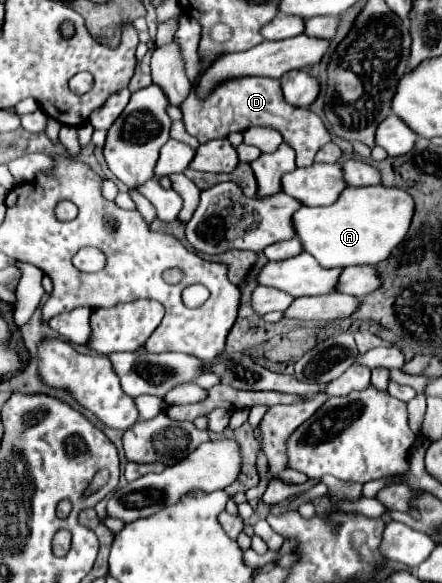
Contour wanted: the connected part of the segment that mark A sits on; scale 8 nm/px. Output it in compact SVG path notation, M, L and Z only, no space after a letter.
M347 187L329 207L301 207L293 215L293 227L303 251L313 255L321 267L377 265L405 239L411 217L413 199L401 189Z

